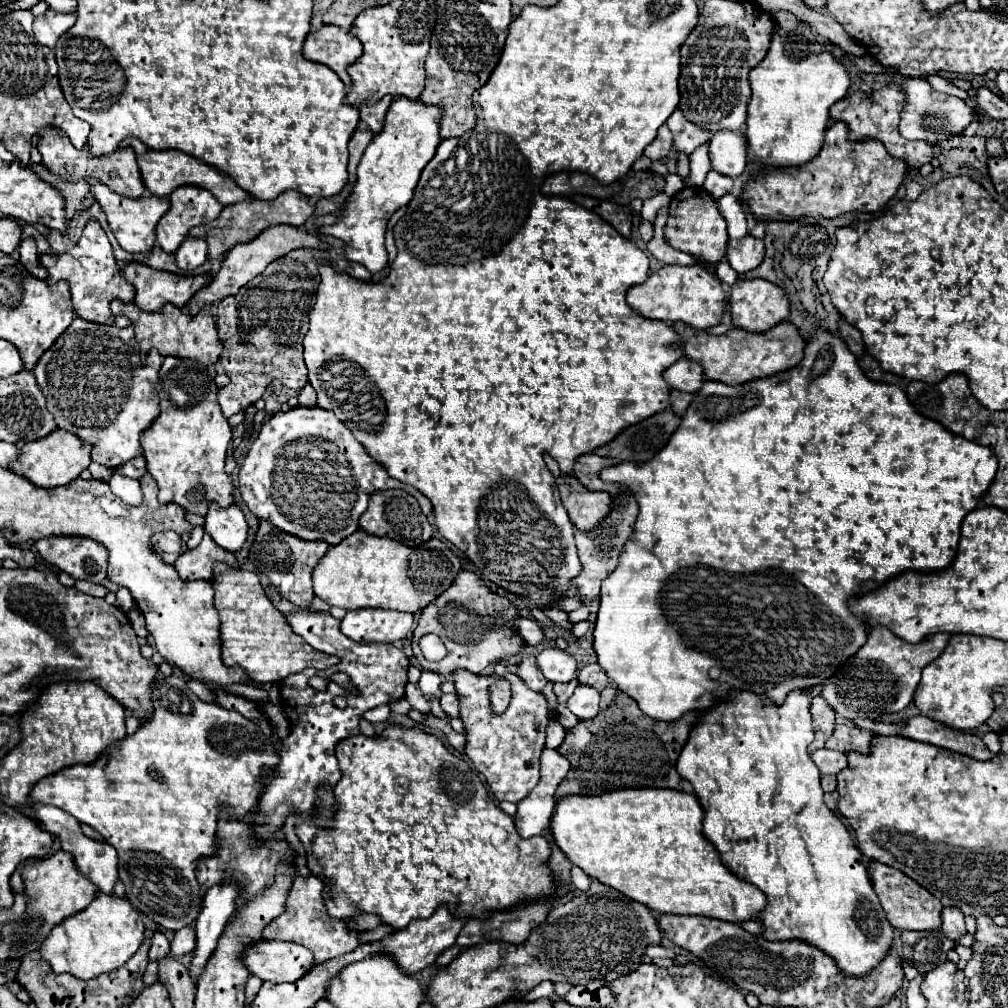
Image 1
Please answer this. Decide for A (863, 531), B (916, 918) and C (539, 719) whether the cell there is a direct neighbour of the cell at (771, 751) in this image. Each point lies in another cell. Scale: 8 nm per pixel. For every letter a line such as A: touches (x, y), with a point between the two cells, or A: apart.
A: touches (727, 691)
B: touches (878, 899)
C: apart

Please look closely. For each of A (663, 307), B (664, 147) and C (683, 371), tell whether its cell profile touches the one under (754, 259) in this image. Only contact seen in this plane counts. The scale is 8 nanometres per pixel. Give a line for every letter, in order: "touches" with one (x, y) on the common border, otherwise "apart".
A: apart
B: apart
C: apart

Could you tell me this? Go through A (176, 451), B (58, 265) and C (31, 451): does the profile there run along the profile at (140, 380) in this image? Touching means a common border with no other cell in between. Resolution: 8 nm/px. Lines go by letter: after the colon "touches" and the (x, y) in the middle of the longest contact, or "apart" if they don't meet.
A: touches (159, 407)
B: touches (102, 323)
C: touches (80, 439)

